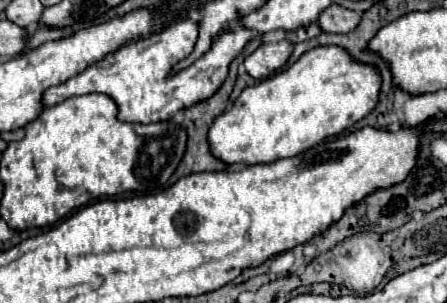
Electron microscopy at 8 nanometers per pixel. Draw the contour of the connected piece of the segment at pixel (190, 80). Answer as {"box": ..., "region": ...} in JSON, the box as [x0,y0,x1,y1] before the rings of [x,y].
{"box":[41,18,253,124],"region":[[[189,18],[185,22],[175,22],[171,26],[165,26],[157,32],[153,32],[147,38],[137,38],[131,42],[125,42],[115,52],[107,54],[99,62],[89,64],[83,72],[71,76],[69,80],[51,86],[45,90],[41,104],[43,106],[55,106],[65,102],[71,96],[81,94],[107,94],[117,104],[117,118],[121,122],[129,124],[151,124],[151,122],[163,122],[169,120],[173,112],[189,108],[197,104],[197,100],[205,100],[217,92],[221,82],[227,76],[229,62],[243,50],[247,40],[253,34],[247,28],[231,28],[223,32],[211,46],[211,50],[195,62],[195,66],[189,66],[175,76],[171,76],[171,68],[187,58],[195,46],[197,40],[197,20]]]}

